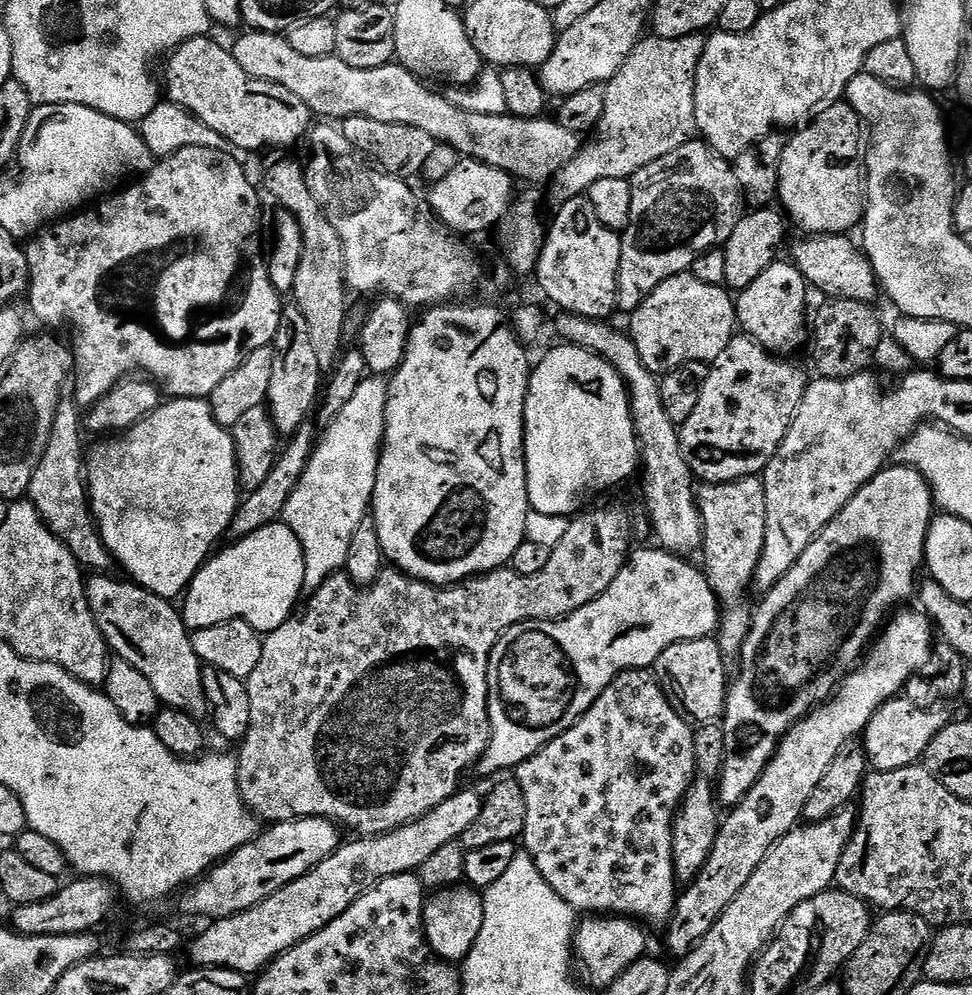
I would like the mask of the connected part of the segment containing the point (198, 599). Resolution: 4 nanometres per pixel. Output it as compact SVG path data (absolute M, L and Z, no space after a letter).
M277 522L229 545L225 552L217 551L205 562L188 583L182 596L184 625L195 630L241 620L261 634L278 630L278 626L293 619L305 595L306 558L302 542L298 542L290 526Z

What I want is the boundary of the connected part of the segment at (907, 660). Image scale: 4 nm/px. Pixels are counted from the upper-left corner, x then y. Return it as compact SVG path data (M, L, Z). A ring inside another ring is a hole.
M908 610L897 611L885 623L878 639L873 643L862 663L855 672L848 673L843 684L836 689L832 699L809 712L803 720L799 720L782 737L780 745L776 747L774 758L768 763L766 770L758 778L758 782L740 799L739 804L729 811L732 813L723 817L720 832L716 835L714 842L714 850L710 854L706 866L702 866L694 883L687 885L677 895L676 909L672 912L672 918L666 925L670 955L676 956L675 958L690 955L692 949L702 942L702 938L706 938L706 934L710 934L714 922L718 922L718 918L722 918L726 906L730 906L730 902L734 902L734 898L738 898L738 890L742 890L742 886L746 886L746 882L750 882L750 874L754 874L754 870L758 870L762 858L766 858L768 851L786 833L801 823L806 798L810 798L812 791L818 787L818 782L826 775L826 766L830 766L830 762L834 762L834 754L838 754L838 750L842 746L846 746L846 742L856 740L863 733L872 715L888 700L897 699L903 693L904 687L907 686L908 679L915 672L920 672L922 666L926 666L926 662L930 662L930 654L934 647L932 621L924 615L923 611L904 611Z

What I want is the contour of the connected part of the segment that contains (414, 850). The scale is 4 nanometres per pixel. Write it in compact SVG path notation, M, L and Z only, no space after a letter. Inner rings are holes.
M461 787L442 806L434 806L430 814L418 818L393 832L381 836L352 838L352 841L337 848L330 858L318 862L302 878L282 886L270 898L250 906L250 910L234 914L230 918L213 920L205 932L189 943L186 953L196 968L228 968L232 972L259 974L272 961L298 942L321 932L334 918L346 914L362 894L366 894L379 880L398 874L415 873L442 846L455 844L466 830L482 814L484 796ZM348 844L348 845L347 845ZM192 944L192 945L191 945ZM252 972L252 973L251 973Z

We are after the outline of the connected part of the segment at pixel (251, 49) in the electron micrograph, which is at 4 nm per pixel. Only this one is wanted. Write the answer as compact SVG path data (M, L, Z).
M244 30L244 33L237 38L236 45L231 45L230 51L233 58L238 62L238 66L242 66L242 70L246 70L246 74L250 74L254 78L262 78L266 82L274 82L275 84L286 86L286 90L290 90L290 94L296 95L317 117L327 118L332 122L342 122L348 116L365 116L366 118L374 118L374 122L394 122L398 126L418 126L418 130L424 131L425 134L430 134L430 138L434 138L437 145L444 146L444 144L449 144L454 151L460 152L456 154L459 154L461 157L477 160L478 162L486 162L486 166L498 166L498 170L506 170L517 181L528 180L524 182L532 186L543 185L543 180L551 181L557 172L561 172L561 170L580 153L582 147L581 133L566 130L566 126L562 126L555 118L537 118L531 120L530 118L509 116L507 114L502 116L498 114L474 114L470 110L460 108L449 99L449 97L447 100L446 97L439 96L436 92L431 92L431 90L428 89L431 87L429 87L427 83L422 82L421 77L415 76L413 72L403 68L399 62L393 62L381 68L375 68L374 70L358 70L354 66L346 66L346 62L342 62L336 55L327 56L326 58L306 58L303 54L297 54L296 51L294 51L294 46L290 46L287 35L279 32L257 32L255 30Z

